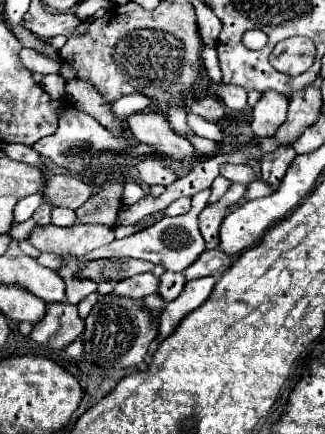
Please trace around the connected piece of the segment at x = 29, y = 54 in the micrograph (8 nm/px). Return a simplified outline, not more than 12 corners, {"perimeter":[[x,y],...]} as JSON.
{"perimeter":[[27,48],[19,52],[31,72],[57,74],[59,62]]}

